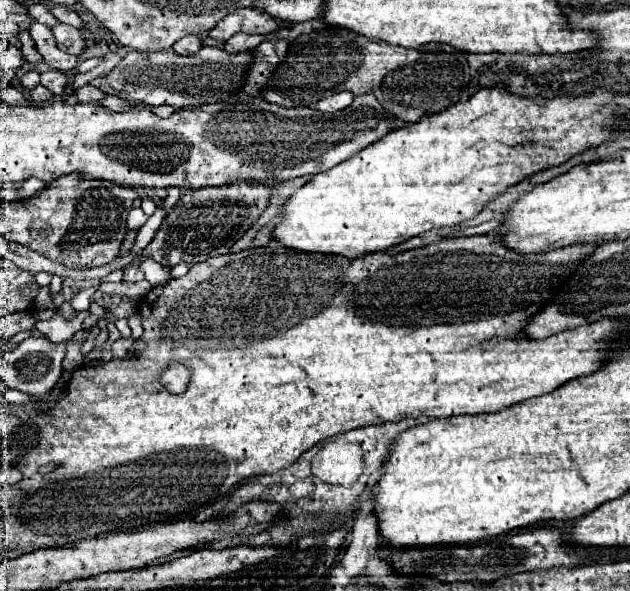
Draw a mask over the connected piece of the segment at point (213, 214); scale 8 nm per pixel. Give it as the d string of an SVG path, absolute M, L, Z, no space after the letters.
M233 181L221 187L189 189L167 213L159 231L143 249L143 257L153 259L163 267L175 267L179 263L193 265L229 253L243 233L251 229L257 217L269 207L271 197L271 187L263 181Z

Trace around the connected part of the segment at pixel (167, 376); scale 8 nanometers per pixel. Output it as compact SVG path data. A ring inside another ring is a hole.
M171 363L165 367L165 371L159 377L159 383L169 391L169 393L183 393L189 385L191 373L183 363Z

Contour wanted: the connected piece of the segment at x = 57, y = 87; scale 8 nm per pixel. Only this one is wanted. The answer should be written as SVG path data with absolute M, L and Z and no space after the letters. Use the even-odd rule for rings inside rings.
M49 69L49 71L43 71L41 73L41 85L47 87L53 95L61 95L67 87L67 75L61 73L61 71L55 71L55 69Z

